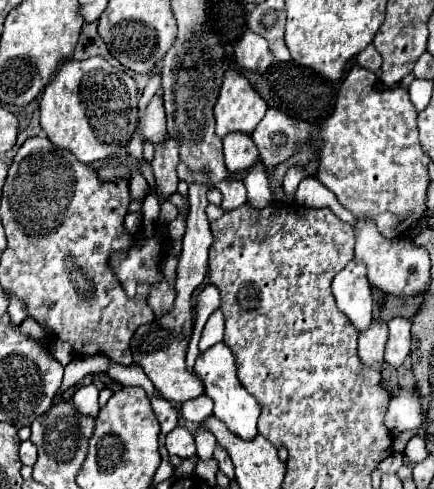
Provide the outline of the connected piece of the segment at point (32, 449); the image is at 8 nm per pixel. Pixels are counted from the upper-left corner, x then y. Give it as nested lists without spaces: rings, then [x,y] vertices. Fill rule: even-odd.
[[[30,440],[22,442],[22,444],[20,444],[20,450],[18,450],[18,456],[20,456],[20,462],[22,462],[22,464],[32,466],[32,464],[36,462],[36,446],[34,446]]]

